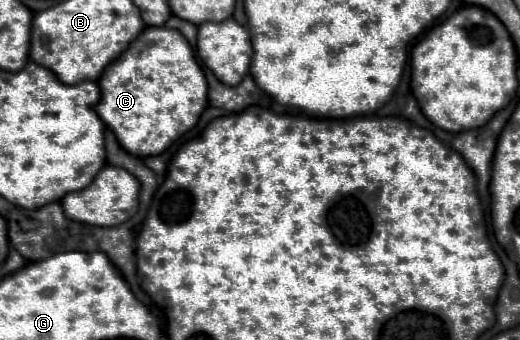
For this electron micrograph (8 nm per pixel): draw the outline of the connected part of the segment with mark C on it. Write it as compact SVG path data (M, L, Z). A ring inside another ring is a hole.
M146 27L140 37L112 65L106 67L98 85L102 91L102 99L96 107L100 119L116 133L118 143L136 157L164 153L180 135L198 123L198 117L208 105L206 77L194 57L192 47L178 29L168 27Z

